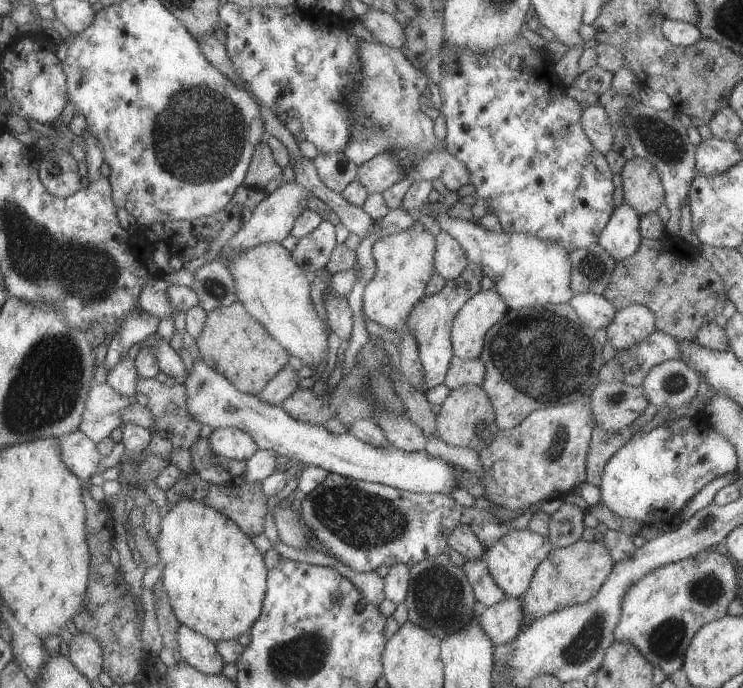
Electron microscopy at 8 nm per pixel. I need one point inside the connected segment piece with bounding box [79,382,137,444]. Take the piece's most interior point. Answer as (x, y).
(103, 405)

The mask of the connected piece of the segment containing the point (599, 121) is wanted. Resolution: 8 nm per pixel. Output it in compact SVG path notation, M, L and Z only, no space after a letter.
M599 102L582 106L580 125L593 148L605 156L612 148L614 136L607 113Z

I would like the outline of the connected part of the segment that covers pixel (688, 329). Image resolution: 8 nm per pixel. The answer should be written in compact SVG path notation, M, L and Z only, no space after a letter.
M662 234L656 239L642 238L637 250L627 258L615 261L608 285L602 292L615 310L632 304L645 305L653 314L655 328L677 341L694 341L695 333L704 324L714 320L725 306L725 289L721 277L711 268L697 248L683 245L675 235Z

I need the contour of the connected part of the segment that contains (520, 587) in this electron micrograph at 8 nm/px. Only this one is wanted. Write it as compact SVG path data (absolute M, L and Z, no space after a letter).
M529 529L507 531L485 550L486 565L489 574L495 584L507 597L521 599L529 588L533 571L541 564L541 561L551 552L554 546L549 539L532 533Z

